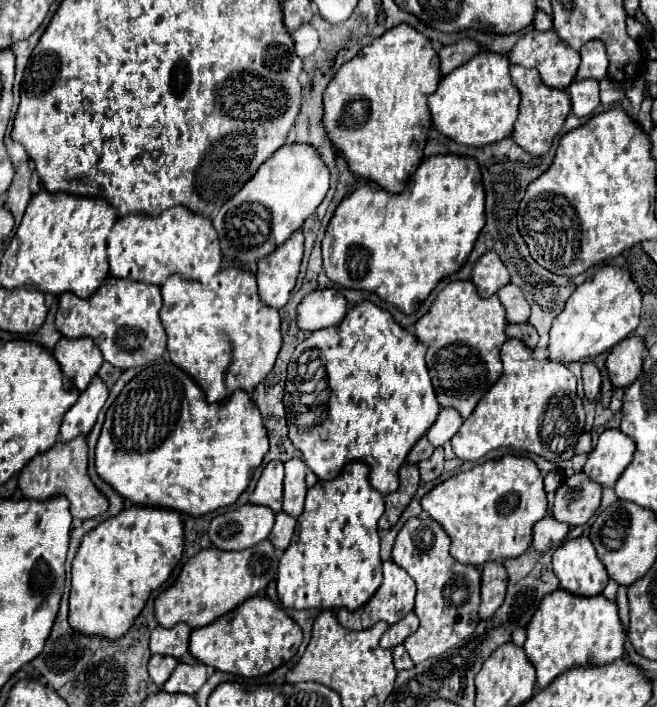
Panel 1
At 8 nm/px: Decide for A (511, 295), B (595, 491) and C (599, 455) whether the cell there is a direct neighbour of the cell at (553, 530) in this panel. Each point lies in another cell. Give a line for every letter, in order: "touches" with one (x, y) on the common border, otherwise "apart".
A: apart
B: touches (560, 520)
C: apart

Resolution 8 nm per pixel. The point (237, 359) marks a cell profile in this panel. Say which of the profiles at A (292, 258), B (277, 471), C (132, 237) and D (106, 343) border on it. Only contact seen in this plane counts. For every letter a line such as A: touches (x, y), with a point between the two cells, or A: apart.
A: touches (260, 298)
B: apart
C: touches (186, 279)
D: touches (161, 321)

